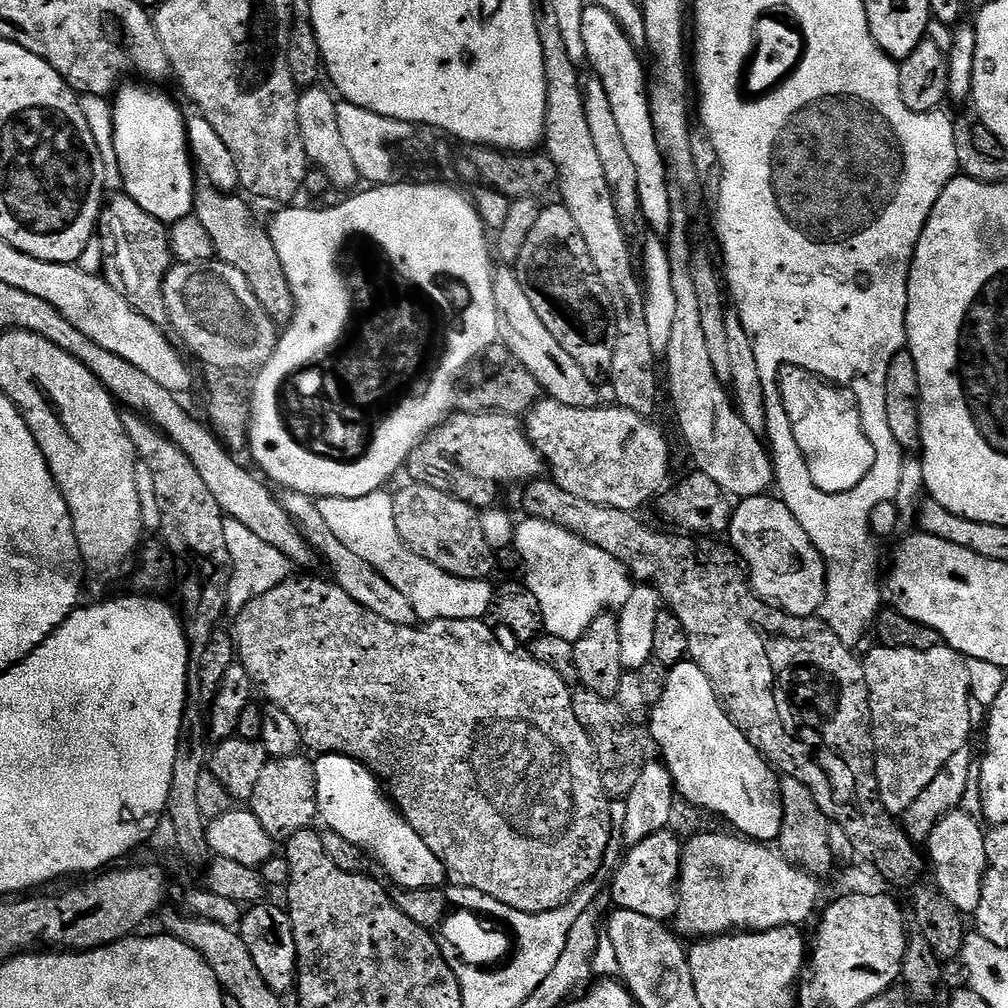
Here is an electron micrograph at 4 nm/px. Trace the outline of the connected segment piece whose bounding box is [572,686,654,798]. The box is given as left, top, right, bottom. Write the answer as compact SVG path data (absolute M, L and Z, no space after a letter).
M577 687L572 693L572 705L574 714L578 714L578 722L582 722L582 726L588 731L588 736L592 740L592 745L596 747L605 793L612 798L615 796L627 798L653 755L654 745L651 735L645 729L643 732L636 725L639 723L624 712L615 699L594 694L594 690L589 688Z

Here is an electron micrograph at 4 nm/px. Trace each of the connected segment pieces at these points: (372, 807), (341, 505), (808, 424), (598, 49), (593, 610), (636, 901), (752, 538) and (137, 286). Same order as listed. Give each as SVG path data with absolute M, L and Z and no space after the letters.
M324 754L315 761L316 765L316 806L319 819L324 820L323 827L329 832L342 834L342 838L350 838L359 848L363 848L373 861L376 860L384 867L384 872L400 888L440 888L446 880L442 862L434 858L434 850L418 838L414 826L406 822L399 811L380 793L381 781L364 764L360 764L349 756Z
M391 491L371 492L362 498L326 496L318 505L339 542L344 542L347 549L364 558L374 571L386 578L410 602L420 622L479 620L491 611L494 588L489 581L460 579L446 574L438 570L434 562L426 562L426 558L414 554L414 550L404 545L394 522L394 496Z
M782 362L777 365L775 376L772 377L776 393L782 398L782 406L785 417L794 426L794 446L800 453L800 458L805 464L808 472L808 480L813 483L821 495L837 494L843 495L854 490L858 483L862 482L867 475L871 475L874 456L876 456L876 445L871 435L866 432L867 424L864 424L864 414L860 412L862 402L852 400L850 386L847 377L825 380L815 375L807 365L794 366Z
M585 7L582 14L582 42L587 63L592 63L595 79L602 82L610 107L614 109L614 119L622 134L626 151L638 177L639 215L660 235L667 237L672 229L672 199L668 193L668 167L664 165L658 150L658 138L648 105L648 78L646 64L636 57L637 45L630 42L628 35L618 26L618 22L605 8Z
M535 518L521 519L516 526L514 548L520 551L520 560L524 563L523 583L527 584L534 598L538 598L538 606L542 606L544 632L549 636L575 642L586 634L586 626L590 626L594 618L605 615L609 610L619 610L626 606L626 598L630 598L634 580L622 562L562 526Z
M665 830L631 845L627 851L612 880L611 903L617 909L625 908L652 919L669 921L676 912L682 840L672 830Z
M770 494L743 497L733 509L727 530L729 545L745 566L754 593L766 602L774 603L781 611L794 617L813 617L824 605L827 592L827 565L820 551L810 542L798 520L794 518L784 501Z
M116 195L103 205L98 221L104 281L114 286L114 290L118 290L118 294L122 294L126 302L130 302L130 306L138 310L138 314L142 314L150 322L160 324L168 318L164 279L174 263L169 229L158 218L146 214L146 210L142 210L142 206L134 202L134 198Z

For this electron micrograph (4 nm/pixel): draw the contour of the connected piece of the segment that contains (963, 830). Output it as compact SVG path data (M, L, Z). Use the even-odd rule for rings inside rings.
M965 810L948 812L934 826L934 830L926 841L926 856L936 867L935 887L960 912L974 914L978 910L978 902L982 902L982 886L984 885L984 875L988 869L988 859L986 858L986 842L984 841L985 829L980 829L981 821L971 816Z

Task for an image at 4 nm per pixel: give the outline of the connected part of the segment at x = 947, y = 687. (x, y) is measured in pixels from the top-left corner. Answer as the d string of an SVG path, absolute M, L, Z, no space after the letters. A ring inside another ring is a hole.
M876 646L862 663L872 711L880 800L888 812L902 814L934 782L952 755L969 747L974 701L967 659L947 646L930 650Z

